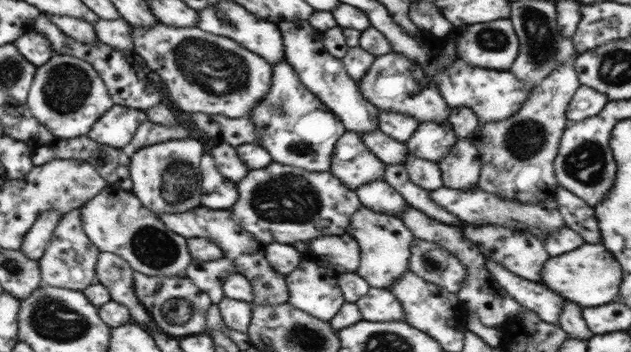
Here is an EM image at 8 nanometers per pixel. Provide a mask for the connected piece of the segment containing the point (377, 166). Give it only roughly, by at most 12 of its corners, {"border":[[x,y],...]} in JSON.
{"border":[[358,133],[334,146],[330,172],[348,188],[382,180],[385,162]]}

